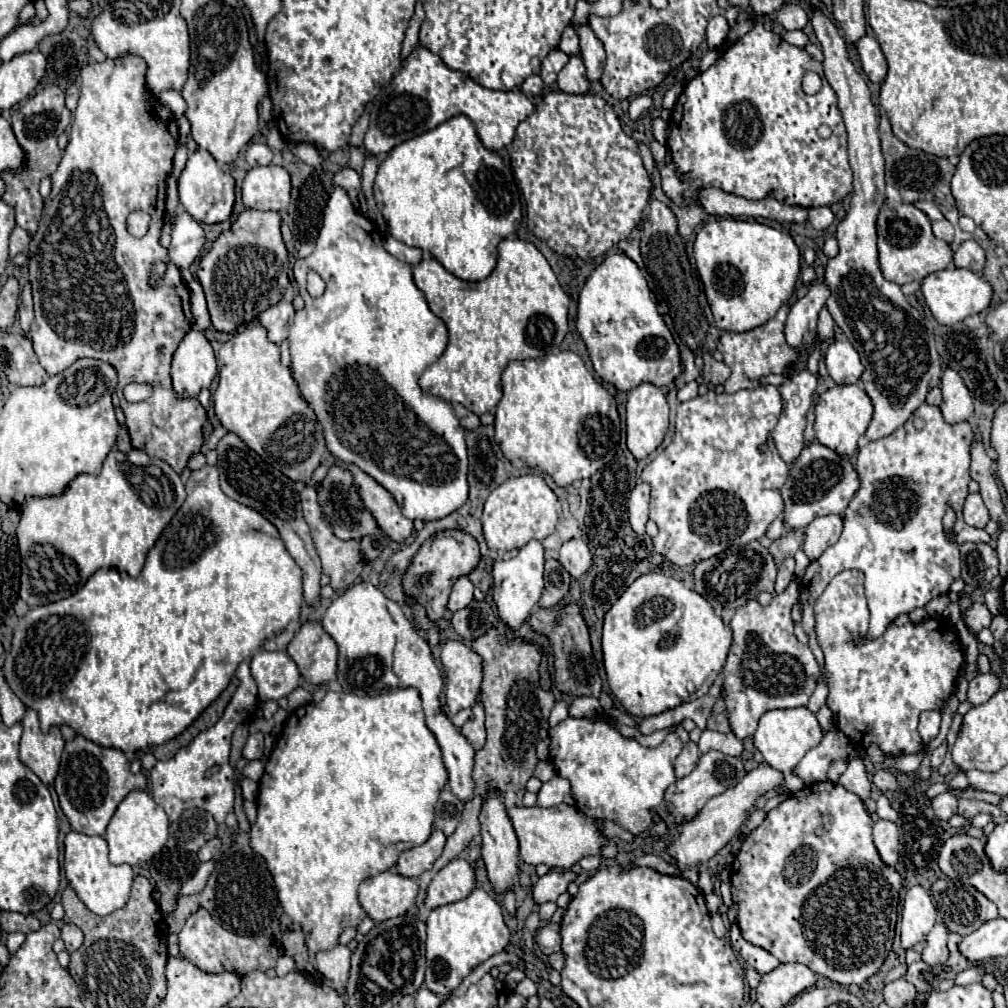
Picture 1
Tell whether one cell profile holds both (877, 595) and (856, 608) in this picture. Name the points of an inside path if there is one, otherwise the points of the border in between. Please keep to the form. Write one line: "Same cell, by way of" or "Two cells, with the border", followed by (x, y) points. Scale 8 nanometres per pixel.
Two cells, with the border (863, 572), (865, 574), (865, 595), (869, 606), (869, 626), (868, 631), (866, 633), (860, 634), (858, 636)

